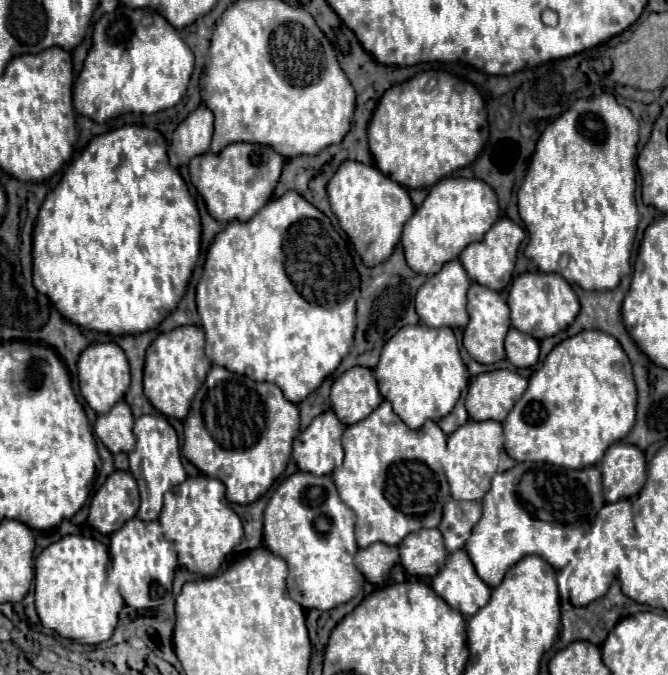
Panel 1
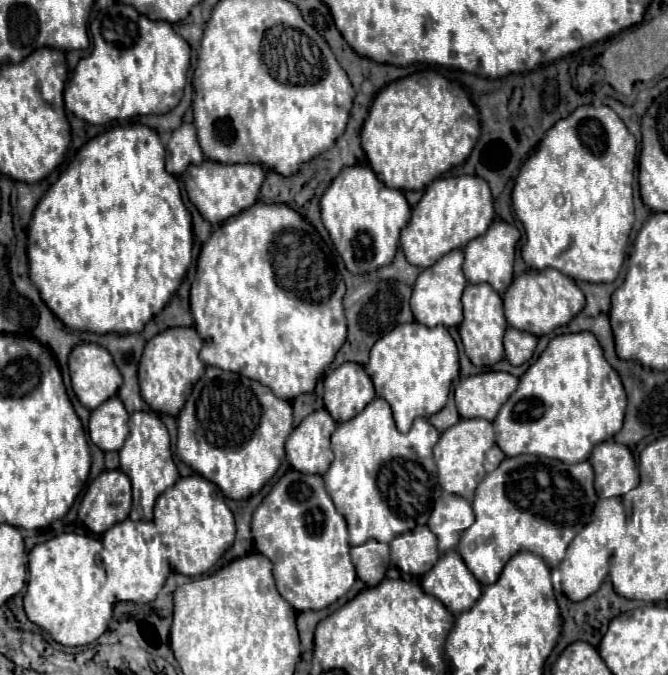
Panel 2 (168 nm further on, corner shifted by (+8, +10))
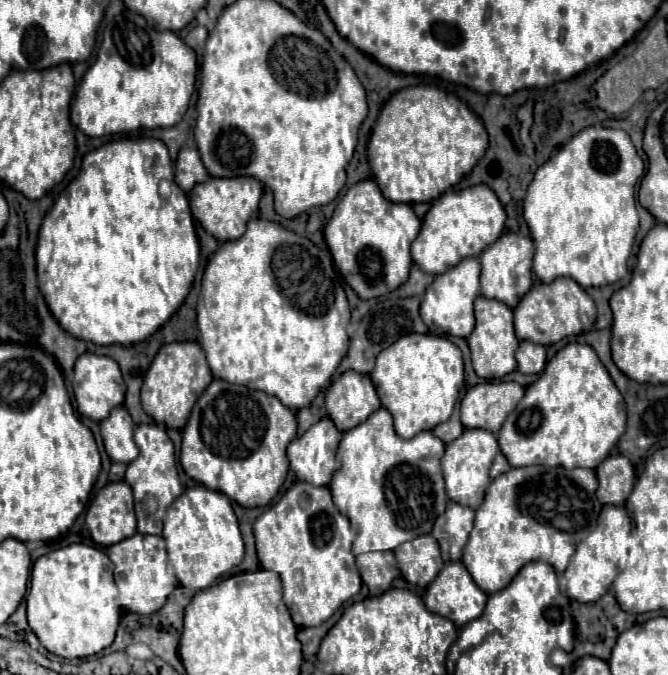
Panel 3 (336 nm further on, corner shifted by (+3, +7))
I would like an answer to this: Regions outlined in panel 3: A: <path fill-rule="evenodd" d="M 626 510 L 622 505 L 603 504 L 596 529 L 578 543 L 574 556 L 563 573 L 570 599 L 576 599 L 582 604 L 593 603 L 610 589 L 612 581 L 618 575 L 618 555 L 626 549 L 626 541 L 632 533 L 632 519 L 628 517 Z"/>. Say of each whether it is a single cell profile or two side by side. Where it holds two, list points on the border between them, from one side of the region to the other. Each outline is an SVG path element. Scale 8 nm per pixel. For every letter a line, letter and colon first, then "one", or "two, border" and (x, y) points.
A: one

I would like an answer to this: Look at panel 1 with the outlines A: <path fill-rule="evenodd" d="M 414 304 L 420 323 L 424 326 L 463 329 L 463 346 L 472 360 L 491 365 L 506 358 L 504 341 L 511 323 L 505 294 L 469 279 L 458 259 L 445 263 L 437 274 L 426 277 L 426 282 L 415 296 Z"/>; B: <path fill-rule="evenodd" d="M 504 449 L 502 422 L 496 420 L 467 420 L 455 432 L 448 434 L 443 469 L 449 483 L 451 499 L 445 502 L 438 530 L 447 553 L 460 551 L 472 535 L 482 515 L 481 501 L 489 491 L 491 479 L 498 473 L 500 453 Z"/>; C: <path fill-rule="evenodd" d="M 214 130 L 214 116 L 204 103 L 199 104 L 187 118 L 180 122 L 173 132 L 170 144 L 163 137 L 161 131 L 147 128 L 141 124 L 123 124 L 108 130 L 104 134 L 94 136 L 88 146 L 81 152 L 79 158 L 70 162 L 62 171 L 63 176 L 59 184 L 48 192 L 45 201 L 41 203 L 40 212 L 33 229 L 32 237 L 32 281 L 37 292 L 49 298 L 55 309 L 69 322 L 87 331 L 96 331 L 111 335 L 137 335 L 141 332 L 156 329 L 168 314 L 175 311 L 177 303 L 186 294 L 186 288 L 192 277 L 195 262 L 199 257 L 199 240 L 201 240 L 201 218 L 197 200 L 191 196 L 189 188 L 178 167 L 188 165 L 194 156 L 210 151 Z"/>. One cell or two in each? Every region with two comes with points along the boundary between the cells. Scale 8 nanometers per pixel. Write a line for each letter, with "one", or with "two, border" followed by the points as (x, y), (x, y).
A: two, border (472, 281), (465, 294), (465, 309), (468, 320), (463, 329)
B: two, border (451, 498), (478, 500), (480, 502)
C: two, border (169, 144), (167, 146), (168, 160), (177, 169)

